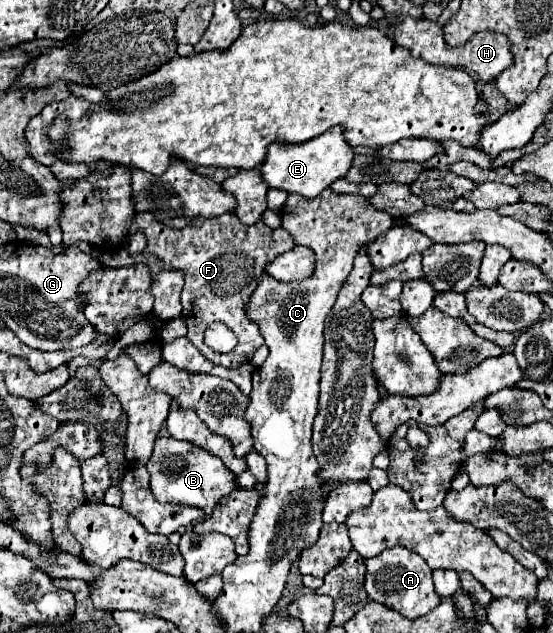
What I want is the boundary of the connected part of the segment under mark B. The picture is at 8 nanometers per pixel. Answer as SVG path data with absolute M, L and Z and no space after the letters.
M161 437L155 441L147 471L151 475L151 491L155 499L161 503L191 505L203 509L207 515L223 495L229 495L229 491L235 489L235 475L223 465L219 457L209 455L205 449L189 441L177 441L173 437Z

